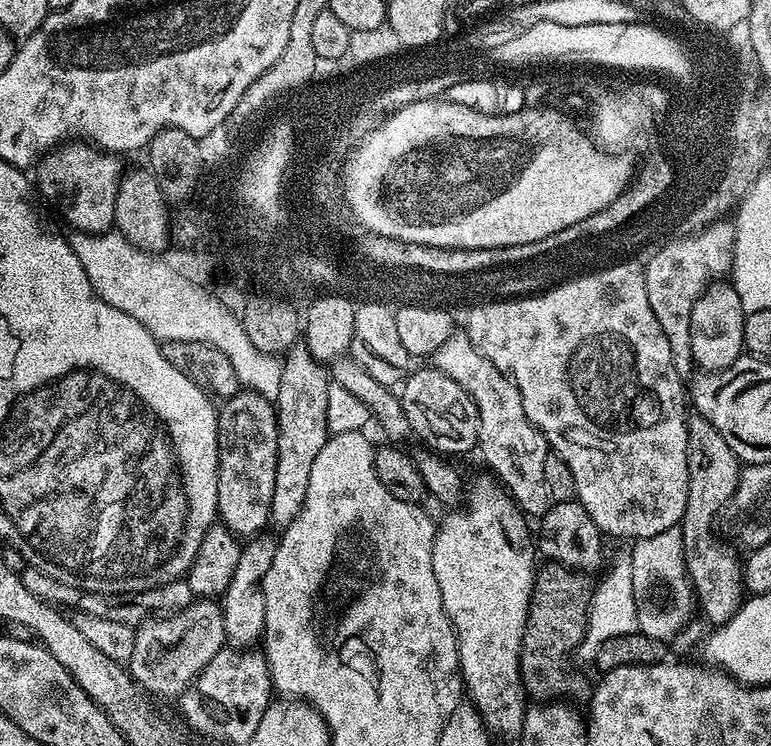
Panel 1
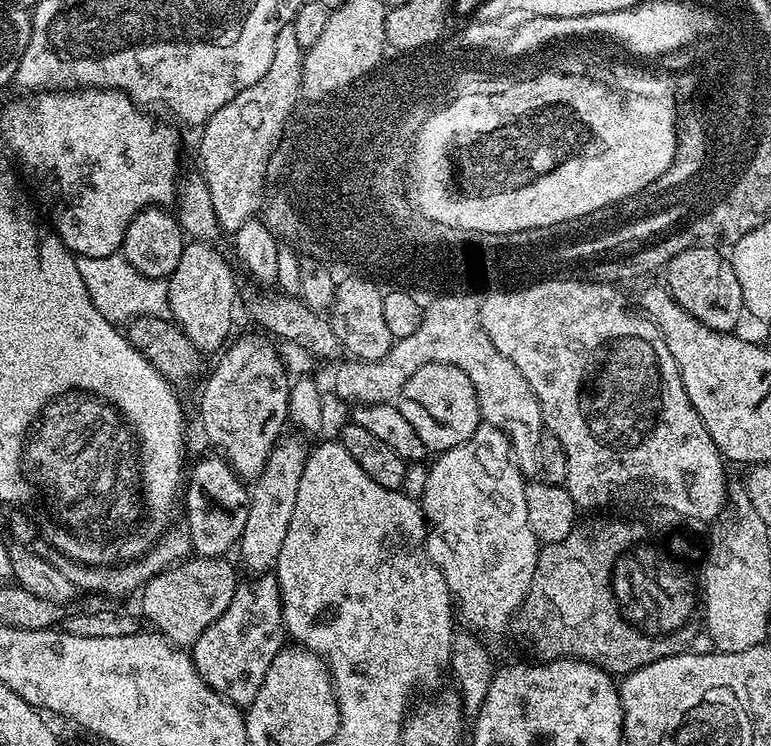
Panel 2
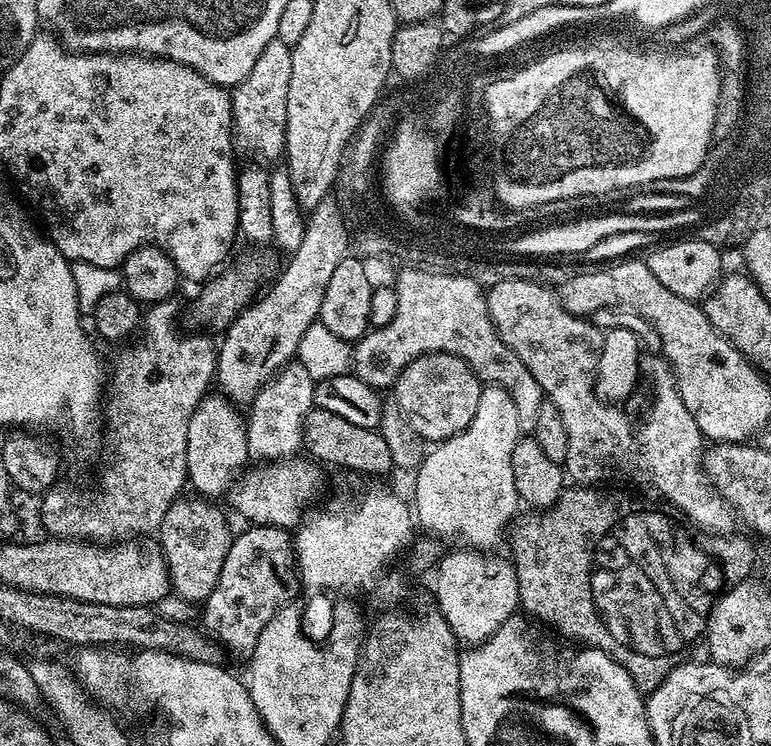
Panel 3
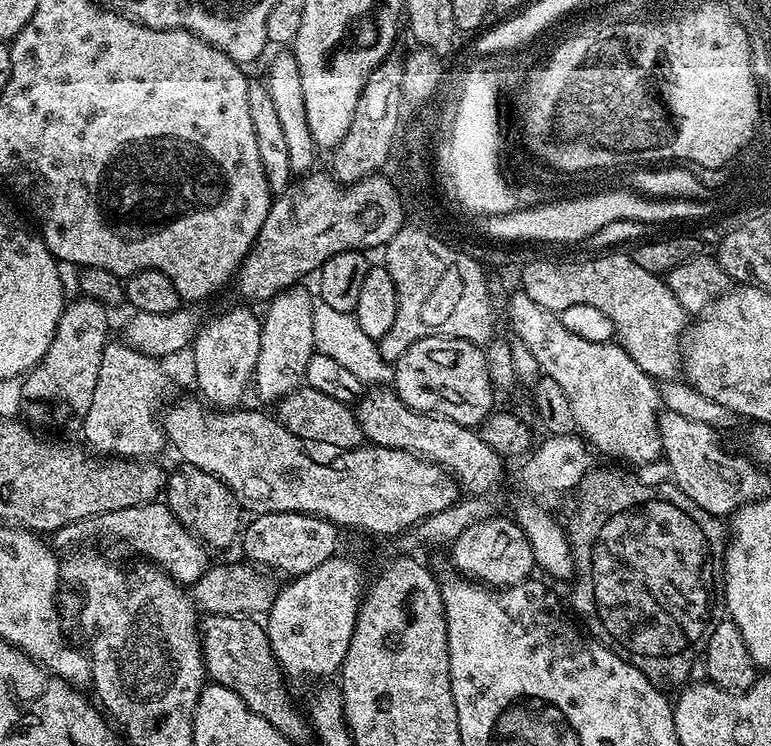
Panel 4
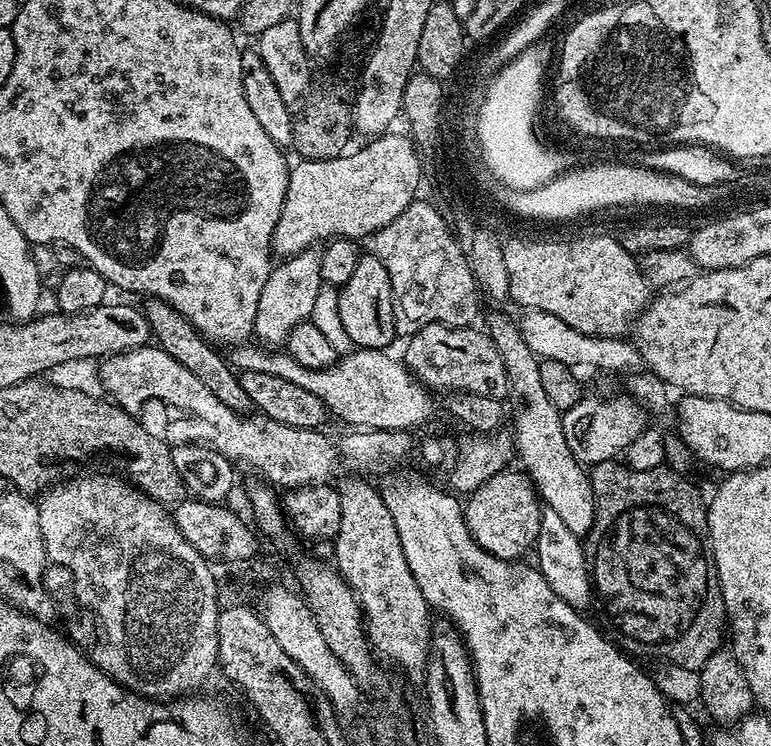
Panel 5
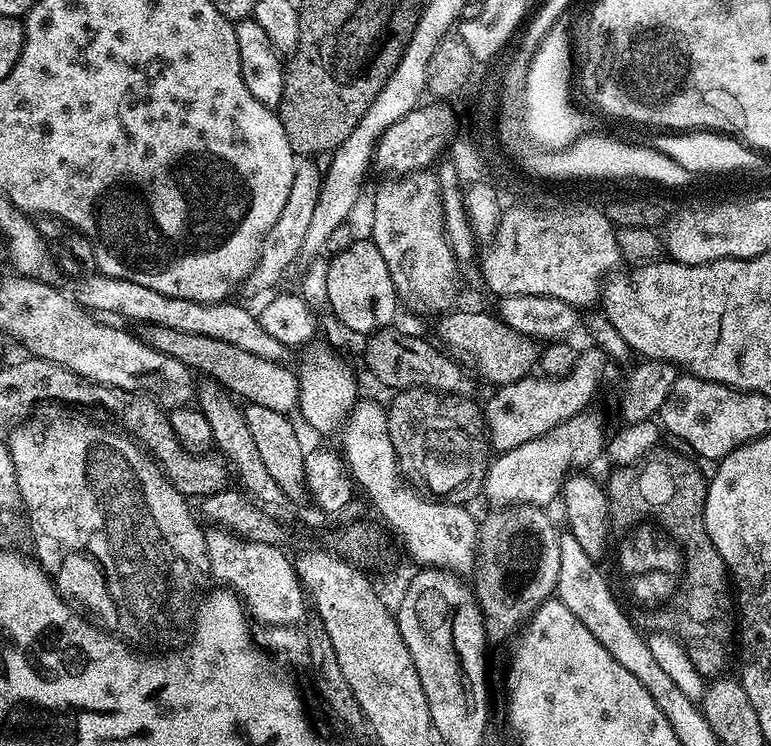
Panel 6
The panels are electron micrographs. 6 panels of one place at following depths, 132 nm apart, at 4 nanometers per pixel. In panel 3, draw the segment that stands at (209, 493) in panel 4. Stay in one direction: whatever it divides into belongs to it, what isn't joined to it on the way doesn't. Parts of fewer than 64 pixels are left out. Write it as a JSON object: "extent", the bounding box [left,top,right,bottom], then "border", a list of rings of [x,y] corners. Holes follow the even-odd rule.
{"extent":[158,494,233,602],"border":[[[181,494],[170,510],[166,510],[166,518],[162,518],[158,529],[158,543],[168,567],[168,583],[171,591],[183,600],[203,602],[208,599],[218,582],[218,574],[222,574],[222,562],[226,562],[226,554],[232,545],[233,533],[228,532],[228,520],[212,504],[215,503],[211,499],[196,494]]]}

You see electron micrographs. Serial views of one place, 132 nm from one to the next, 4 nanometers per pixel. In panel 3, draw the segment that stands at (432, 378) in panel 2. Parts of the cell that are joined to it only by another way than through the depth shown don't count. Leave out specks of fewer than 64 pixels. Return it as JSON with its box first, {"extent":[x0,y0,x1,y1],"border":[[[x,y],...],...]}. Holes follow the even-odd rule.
{"extent":[394,352,482,442],"border":[[[431,352],[414,358],[414,362],[402,370],[394,385],[394,399],[421,441],[439,442],[470,426],[474,410],[478,410],[481,387],[482,381],[462,358],[445,352]]]}

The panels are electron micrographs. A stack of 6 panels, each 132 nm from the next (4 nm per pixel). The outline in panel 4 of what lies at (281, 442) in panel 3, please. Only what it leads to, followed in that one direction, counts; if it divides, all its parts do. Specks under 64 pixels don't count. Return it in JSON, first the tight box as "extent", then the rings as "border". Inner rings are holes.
{"extent":[254,286,316,402],"border":[[[293,286],[267,301],[268,313],[263,313],[260,326],[260,349],[254,373],[254,392],[264,400],[278,402],[286,394],[304,384],[306,362],[316,351],[314,342],[314,296],[304,286]]]}

